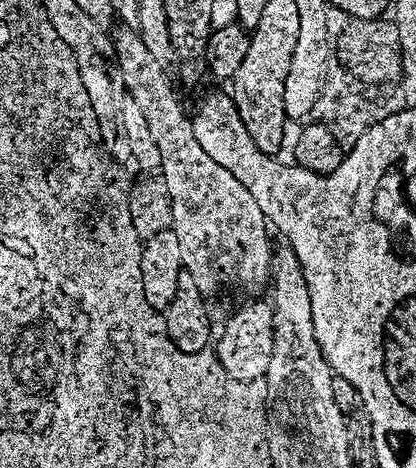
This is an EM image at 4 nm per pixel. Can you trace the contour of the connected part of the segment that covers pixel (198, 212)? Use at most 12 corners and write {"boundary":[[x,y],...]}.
{"boundary":[[113,30],[160,146],[182,268],[207,298],[272,281],[265,214],[196,143],[163,59]]}

